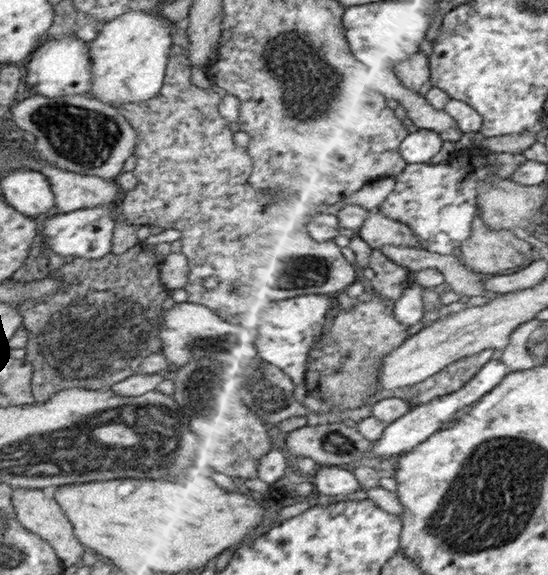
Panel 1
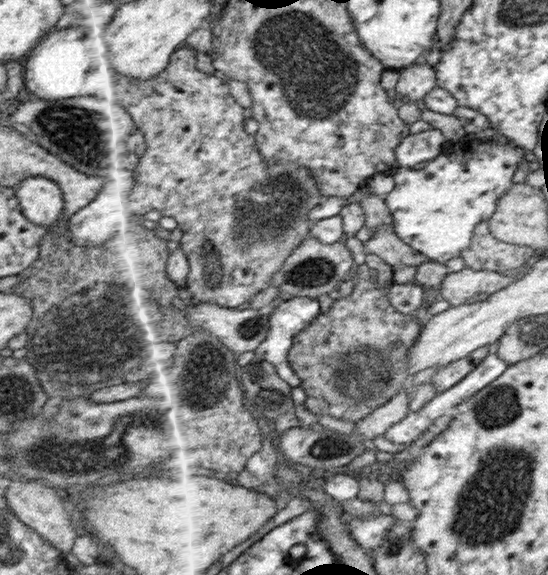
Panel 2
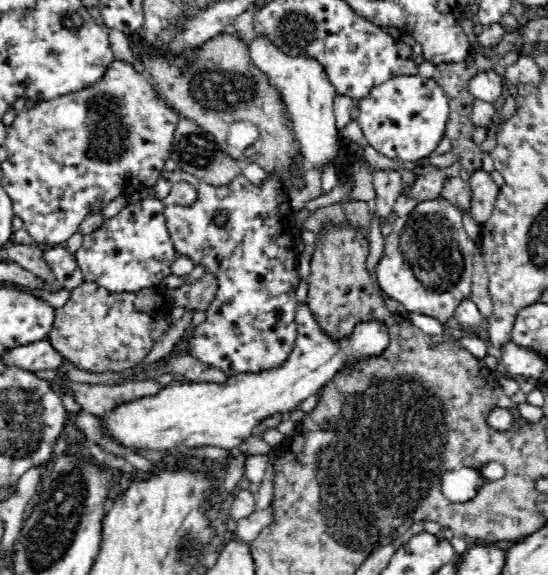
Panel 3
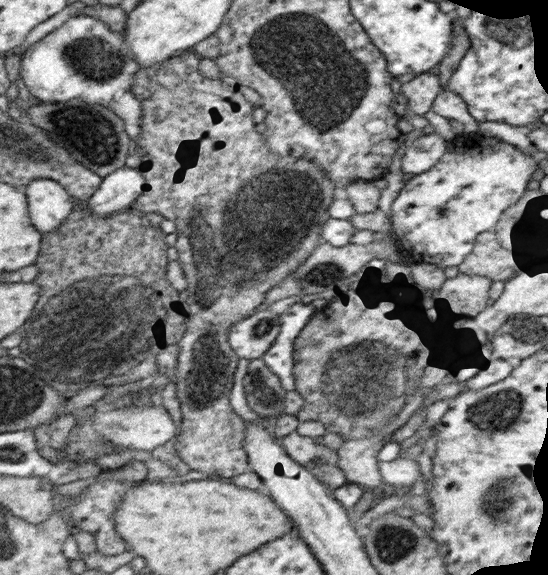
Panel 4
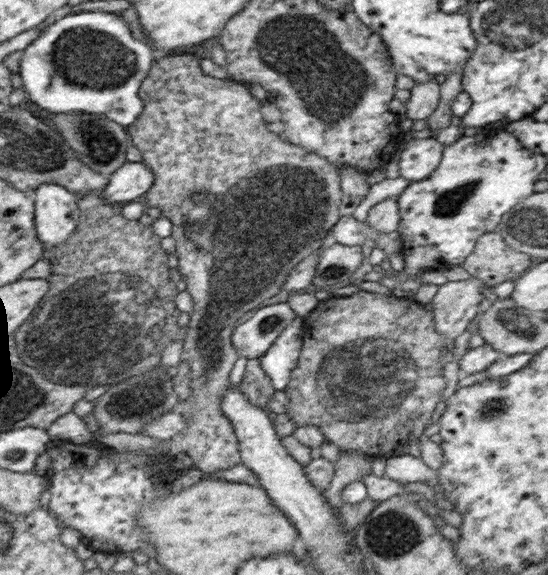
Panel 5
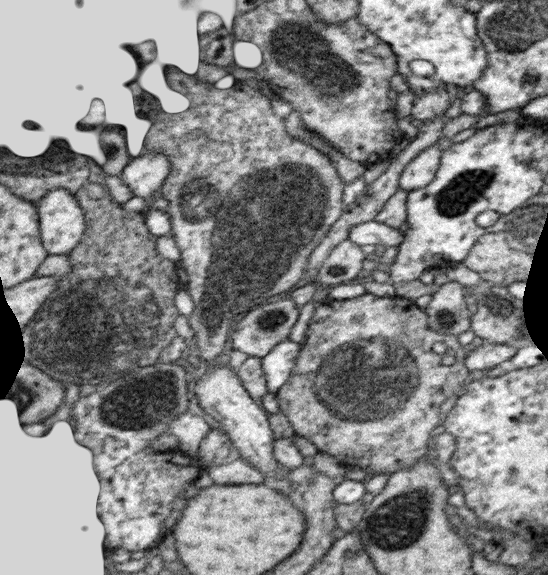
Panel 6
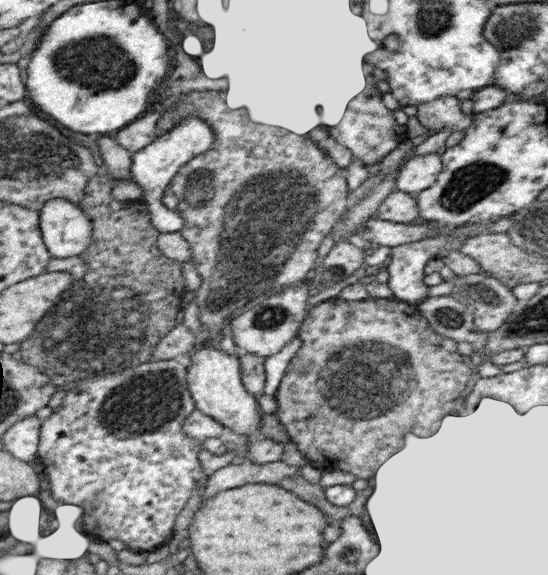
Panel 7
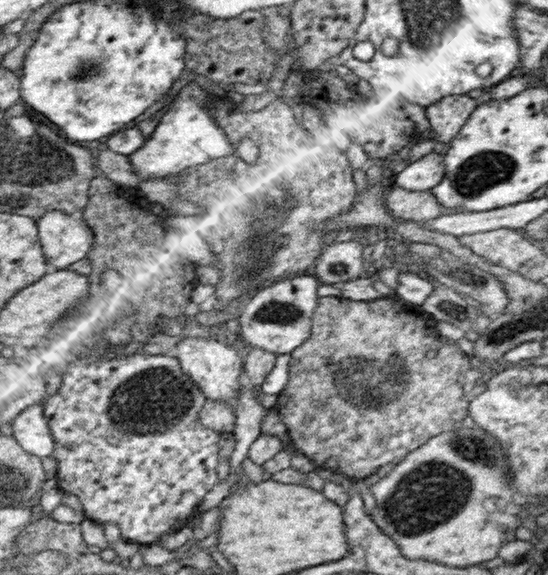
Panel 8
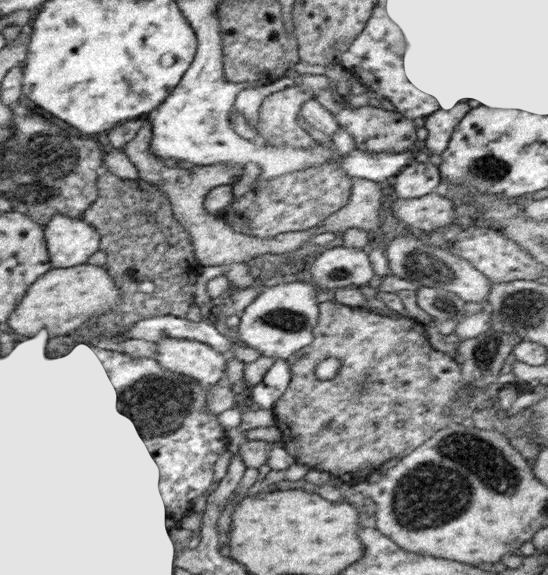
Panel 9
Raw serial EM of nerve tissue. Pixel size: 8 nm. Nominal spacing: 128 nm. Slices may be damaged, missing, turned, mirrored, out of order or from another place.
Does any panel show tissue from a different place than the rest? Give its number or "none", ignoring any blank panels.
3

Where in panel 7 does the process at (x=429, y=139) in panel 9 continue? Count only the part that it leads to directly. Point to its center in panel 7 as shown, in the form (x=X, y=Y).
(x=444, y=113)

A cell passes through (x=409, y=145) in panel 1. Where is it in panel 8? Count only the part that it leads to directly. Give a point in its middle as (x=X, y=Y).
(x=422, y=175)

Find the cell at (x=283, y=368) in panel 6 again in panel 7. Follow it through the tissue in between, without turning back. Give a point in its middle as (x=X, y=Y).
(x=275, y=366)

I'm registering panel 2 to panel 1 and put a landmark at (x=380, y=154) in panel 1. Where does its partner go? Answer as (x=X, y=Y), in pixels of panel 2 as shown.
(x=376, y=154)

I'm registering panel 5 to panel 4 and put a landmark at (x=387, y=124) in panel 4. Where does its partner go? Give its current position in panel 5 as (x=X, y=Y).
(x=387, y=124)

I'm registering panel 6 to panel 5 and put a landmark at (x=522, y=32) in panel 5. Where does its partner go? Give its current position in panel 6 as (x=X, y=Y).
(x=522, y=32)

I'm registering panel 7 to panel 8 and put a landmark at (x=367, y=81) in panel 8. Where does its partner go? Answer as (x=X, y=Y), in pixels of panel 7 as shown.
(x=371, y=76)

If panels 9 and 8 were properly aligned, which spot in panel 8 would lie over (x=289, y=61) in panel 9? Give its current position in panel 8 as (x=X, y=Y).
(x=284, y=65)

